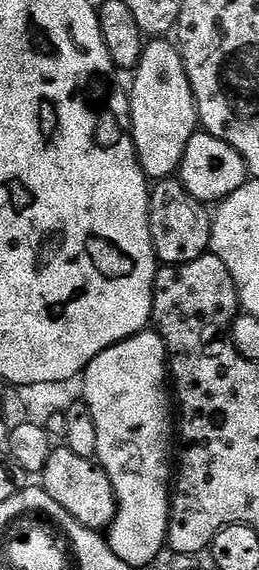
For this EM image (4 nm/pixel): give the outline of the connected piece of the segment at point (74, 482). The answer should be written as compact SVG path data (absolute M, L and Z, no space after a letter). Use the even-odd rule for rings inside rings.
M59 444L52 449L49 460L41 475L41 489L49 492L77 524L90 530L106 531L117 512L117 500L113 492L113 484L109 484L109 476L98 461L77 456L67 445ZM43 481L43 482L42 482Z

